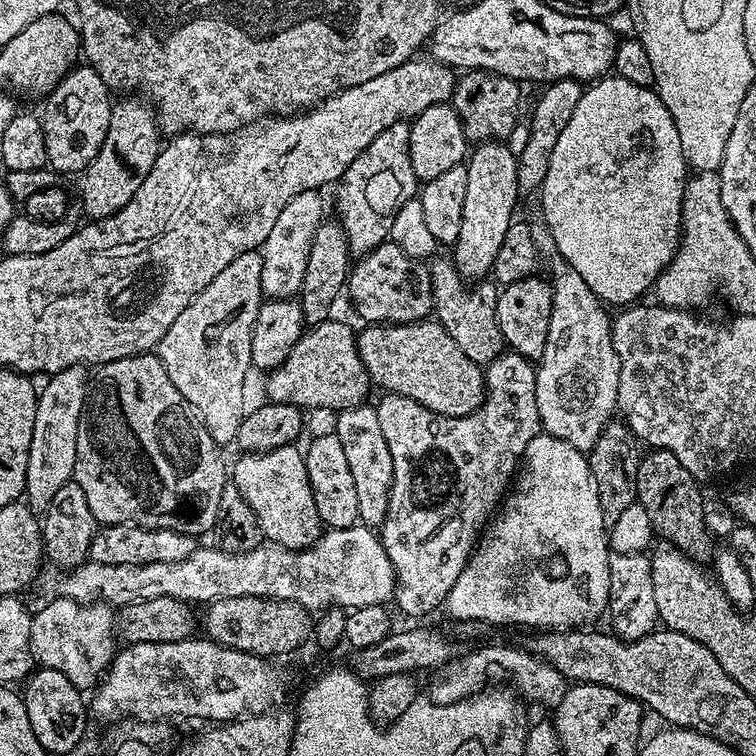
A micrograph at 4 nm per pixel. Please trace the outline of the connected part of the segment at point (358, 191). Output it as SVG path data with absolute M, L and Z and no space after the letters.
M401 122L382 130L344 171L336 191L336 212L352 254L363 254L385 243L392 235L394 214L418 192L414 166L410 166L410 127Z

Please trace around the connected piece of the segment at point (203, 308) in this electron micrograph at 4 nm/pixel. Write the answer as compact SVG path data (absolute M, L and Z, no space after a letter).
M259 251L238 254L238 258L234 258L206 290L197 294L178 318L174 318L174 326L166 330L154 349L178 394L192 404L214 442L221 446L235 441L246 415L244 379L253 371L250 334L265 299L263 261Z

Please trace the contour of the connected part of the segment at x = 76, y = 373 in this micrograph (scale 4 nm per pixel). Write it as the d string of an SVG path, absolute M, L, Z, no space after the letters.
M75 364L61 372L52 373L50 386L36 398L34 434L30 434L30 458L26 458L24 496L29 508L43 514L48 511L54 494L72 479L78 454L78 422L89 390L90 372L83 364Z

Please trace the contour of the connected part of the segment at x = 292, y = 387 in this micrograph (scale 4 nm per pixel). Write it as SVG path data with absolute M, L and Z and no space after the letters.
M336 318L309 327L300 341L290 350L290 358L275 372L267 373L268 396L273 404L293 404L301 410L308 408L353 408L369 399L370 381L362 358L356 349L354 328Z

